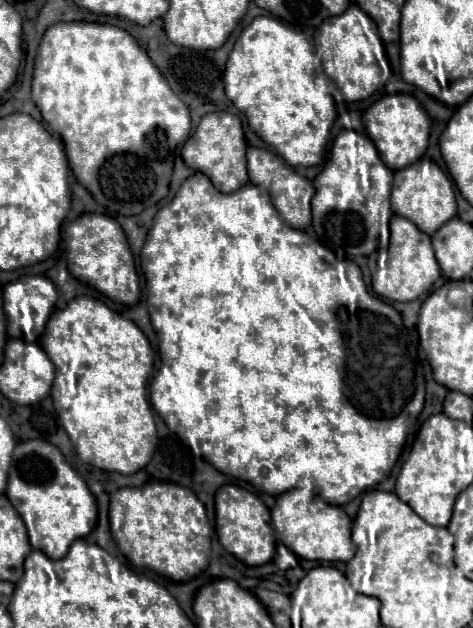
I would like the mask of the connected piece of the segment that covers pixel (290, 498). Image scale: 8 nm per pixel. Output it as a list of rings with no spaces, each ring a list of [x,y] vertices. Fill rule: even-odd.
[[[292,489],[276,497],[272,509],[272,523],[280,541],[298,557],[312,561],[350,561],[356,553],[352,541],[352,519],[346,515],[345,505],[324,503],[314,493]]]

